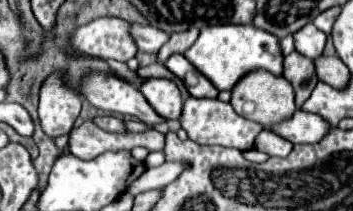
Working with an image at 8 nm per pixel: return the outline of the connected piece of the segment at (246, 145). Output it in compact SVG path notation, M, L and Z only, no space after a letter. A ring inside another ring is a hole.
M189 98L183 106L181 114L181 128L189 134L189 138L197 144L219 144L219 146L231 146L237 150L251 150L255 144L255 136L263 130L261 124L247 120L239 116L229 102L221 100L209 100L209 98Z

